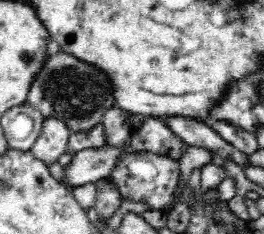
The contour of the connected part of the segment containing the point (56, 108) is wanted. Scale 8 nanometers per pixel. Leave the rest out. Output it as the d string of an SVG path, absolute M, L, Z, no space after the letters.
M63 49L55 52L55 54L47 54L44 58L39 70L31 79L26 103L39 110L45 119L54 118L62 122L72 134L87 134L91 128L95 128L105 120L107 110L120 107L115 95L113 95L113 81L109 79L109 75L101 67L97 67L95 63L85 62Z

